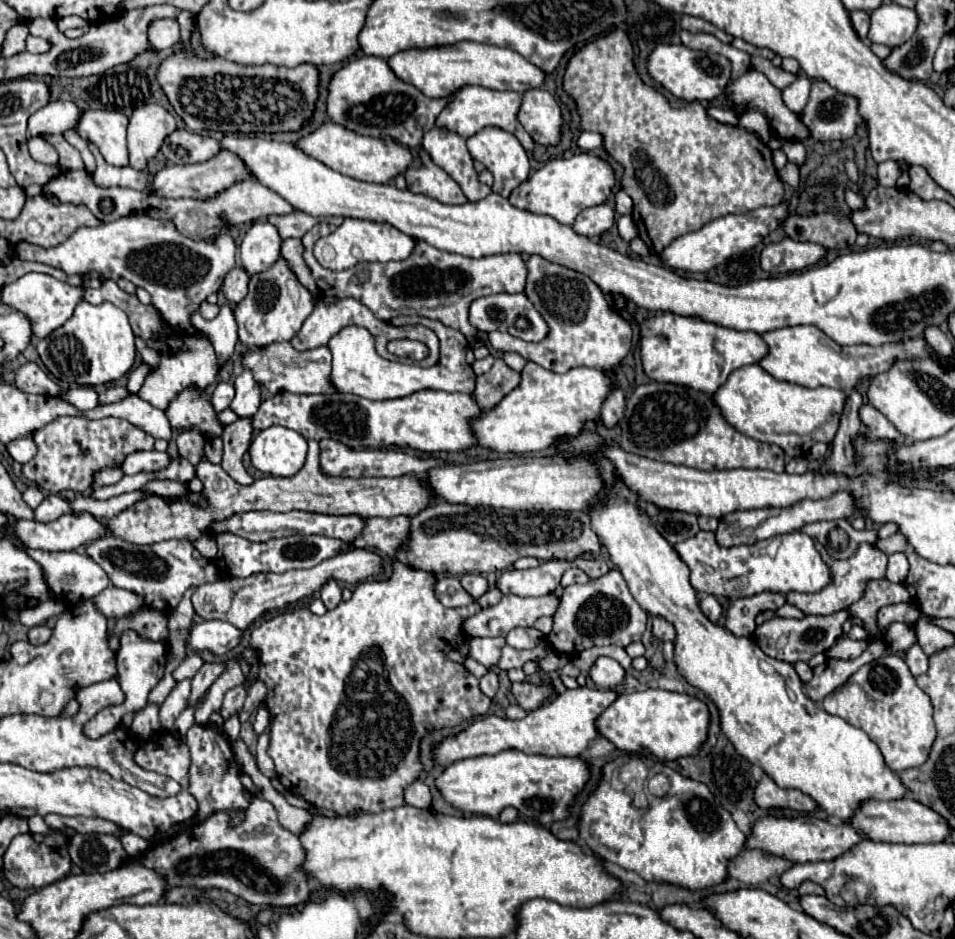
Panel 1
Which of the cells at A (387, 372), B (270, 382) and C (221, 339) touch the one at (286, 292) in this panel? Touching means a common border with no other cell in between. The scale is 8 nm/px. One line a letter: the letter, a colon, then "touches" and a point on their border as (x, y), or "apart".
A: apart
B: touches (267, 345)
C: touches (235, 322)

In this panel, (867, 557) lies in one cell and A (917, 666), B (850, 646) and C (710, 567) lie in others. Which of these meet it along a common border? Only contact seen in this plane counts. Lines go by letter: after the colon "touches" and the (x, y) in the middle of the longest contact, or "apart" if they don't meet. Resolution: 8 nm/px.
A: apart
B: apart
C: touches (823, 587)

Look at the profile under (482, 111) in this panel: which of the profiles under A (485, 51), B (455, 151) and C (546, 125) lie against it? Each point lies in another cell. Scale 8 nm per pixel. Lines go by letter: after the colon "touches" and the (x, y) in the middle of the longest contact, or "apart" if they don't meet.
A: touches (489, 88)
B: touches (451, 131)
C: touches (522, 123)

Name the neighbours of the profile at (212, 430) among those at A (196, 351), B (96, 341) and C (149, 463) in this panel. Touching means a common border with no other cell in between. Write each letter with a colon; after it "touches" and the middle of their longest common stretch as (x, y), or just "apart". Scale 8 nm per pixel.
A: touches (180, 391)
B: apart
C: apart

